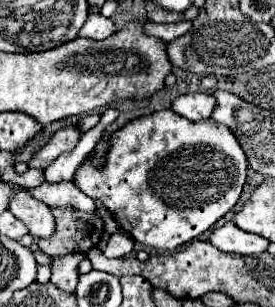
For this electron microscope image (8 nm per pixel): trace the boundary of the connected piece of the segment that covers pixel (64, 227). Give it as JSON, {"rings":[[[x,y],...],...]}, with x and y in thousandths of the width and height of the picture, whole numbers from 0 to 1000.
{"rings":[[[189,674],[204,700],[204,759],[182,779],[145,779],[138,805],[153,818],[218,818],[233,824],[313,824],[356,798],[378,726],[349,694],[255,687],[247,674]]]}

